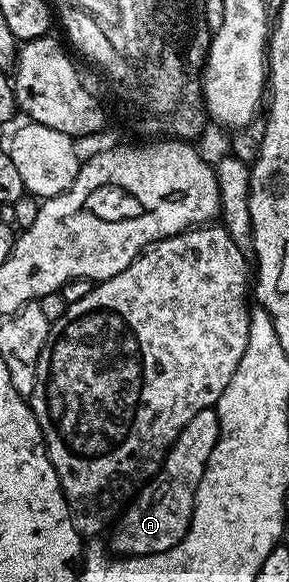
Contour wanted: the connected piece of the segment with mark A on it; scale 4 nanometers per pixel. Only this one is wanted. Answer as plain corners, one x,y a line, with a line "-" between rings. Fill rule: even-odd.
206,408
193,414
185,430
177,434
159,472
135,493
133,499
114,521
110,529
111,544
109,540
112,553
123,558
156,556
159,552
168,552
183,541
193,518
195,491
205,474
209,454
213,454
213,446
217,446
218,437
219,414
215,408

